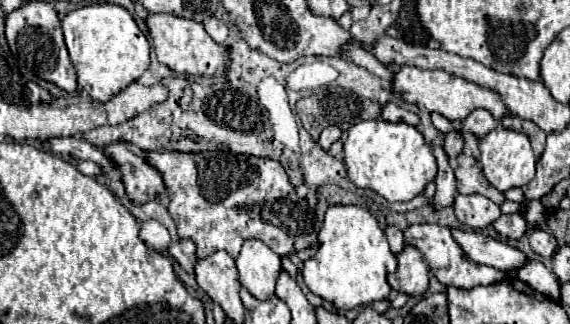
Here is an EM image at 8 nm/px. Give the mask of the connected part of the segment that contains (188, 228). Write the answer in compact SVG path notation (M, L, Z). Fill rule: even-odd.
M148 152L146 160L160 170L166 180L166 186L172 194L170 216L176 222L178 236L190 238L196 244L196 256L206 258L212 252L226 250L232 258L238 256L240 246L248 238L262 240L276 254L286 256L308 246L318 246L314 232L316 214L308 202L294 192L294 186L288 182L288 176L280 162L268 158L242 156L232 152L200 152L200 154L182 154L182 152ZM262 204L270 204L270 222L262 218Z

